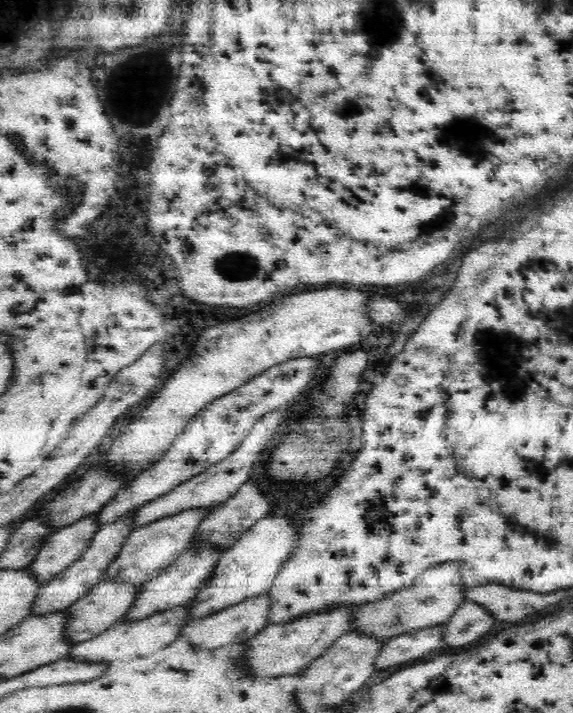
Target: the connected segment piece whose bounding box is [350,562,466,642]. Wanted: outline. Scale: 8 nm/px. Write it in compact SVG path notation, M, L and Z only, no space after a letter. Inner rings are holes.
M445 562L427 568L416 582L407 588L400 589L383 599L360 605L354 612L352 631L362 631L365 635L376 637L379 642L392 637L419 631L434 625L444 625L465 601L464 587L460 583L460 564Z

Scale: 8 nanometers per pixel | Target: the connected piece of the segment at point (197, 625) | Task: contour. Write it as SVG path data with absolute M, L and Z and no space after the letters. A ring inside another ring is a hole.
M264 593L226 607L224 610L202 619L187 621L184 628L181 628L180 635L188 636L190 646L202 651L217 649L228 644L238 644L238 641L250 640L267 625L270 608L272 608L272 597L268 593Z

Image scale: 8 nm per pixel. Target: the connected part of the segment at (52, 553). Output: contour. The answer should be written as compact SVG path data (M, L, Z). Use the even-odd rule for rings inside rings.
M98 515L81 518L71 525L59 528L46 538L36 558L27 567L28 571L42 581L52 580L64 572L84 554L98 528Z

